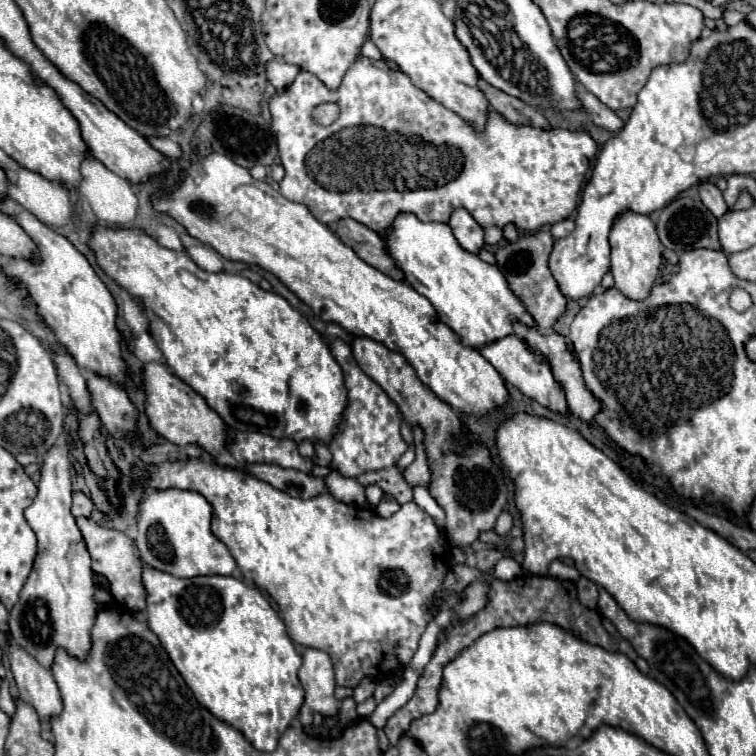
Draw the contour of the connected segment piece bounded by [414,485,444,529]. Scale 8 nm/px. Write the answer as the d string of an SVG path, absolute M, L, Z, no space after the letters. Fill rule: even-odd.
M416 485L416 487L414 487L414 501L416 501L428 515L434 515L434 519L438 519L438 527L444 529L444 511L442 511L442 507L432 499L432 495L428 493L426 487L422 487L422 485Z

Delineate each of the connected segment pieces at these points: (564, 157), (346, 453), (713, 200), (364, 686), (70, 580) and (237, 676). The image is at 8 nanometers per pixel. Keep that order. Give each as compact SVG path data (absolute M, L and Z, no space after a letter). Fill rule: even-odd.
M360 57L360 59L356 59L352 63L352 67L348 69L348 73L342 79L342 85L336 91L326 89L324 83L316 75L312 75L308 71L302 71L298 75L298 79L286 91L282 91L280 95L276 95L270 101L270 113L272 113L272 127L274 127L276 139L278 139L280 159L282 159L282 165L286 169L286 175L284 175L282 183L280 183L280 193L286 199L290 199L290 201L308 205L310 211L314 213L314 217L320 223L328 225L328 227L336 225L340 219L350 217L350 219L356 219L358 223L370 227L376 233L386 233L400 213L414 213L420 221L446 223L450 219L452 211L456 211L460 207L466 209L478 221L478 225L484 227L484 229L486 227L500 227L500 229L504 229L508 223L514 223L518 231L536 231L542 225L558 223L558 221L570 217L570 213L576 209L580 187L584 183L584 175L590 169L590 159L596 155L596 149L598 149L598 145L594 143L594 139L590 135L586 135L586 133L574 133L574 131L566 131L566 129L544 131L544 129L536 129L536 127L516 127L516 125L508 123L502 115L498 115L496 111L490 113L486 131L476 133L462 117L458 117L454 111L446 109L442 103L434 101L422 89L418 89L410 81L408 75L404 75L402 71L392 71L384 61L372 61L368 57ZM320 103L336 103L338 105L340 115L338 115L338 119L332 125L320 125L320 123L314 121L312 113L314 113L314 109Z
M338 341L330 343L332 355L344 371L344 381L348 381L348 407L344 411L344 419L340 423L340 433L330 443L332 451L332 467L338 469L346 477L358 477L366 471L378 471L394 465L400 455L408 449L400 435L400 413L392 399L388 399L386 391L378 383L374 383L354 361L350 345Z
M702 181L700 187L698 187L698 195L700 195L700 201L704 203L704 207L714 215L714 217L722 217L726 213L726 203L722 199L722 193L716 185L712 185L710 181Z
M364 678L359 685L353 690L353 699L356 703L362 703L373 695L377 683L370 678Z
M52 447L42 463L38 495L26 509L26 521L38 537L38 555L32 573L28 575L18 603L10 609L10 635L18 647L38 659L46 669L52 669L56 651L62 647L70 657L86 661L92 649L90 631L98 615L94 601L94 573L88 547L70 513L70 451L68 447Z
M142 563L142 585L144 585L144 591L146 591L146 621L148 621L148 627L150 627L150 631L154 631L158 635L164 651L170 655L172 663L176 665L176 669L182 675L182 679L186 681L186 685L192 689L198 703L202 703L214 717L218 717L224 723L232 725L234 729L242 731L246 735L246 739L250 739L250 743L254 747L258 747L258 751L274 751L276 745L278 745L280 735L288 729L292 719L298 715L298 711L304 703L304 691L302 691L300 681L298 681L298 669L302 665L302 657L296 653L294 643L288 637L282 619L272 609L268 599L256 587L248 587L246 583L242 583L240 579L236 579L232 575L202 575L202 577L192 577L192 579L178 579L178 577L174 577L170 573L164 573L164 571L158 571L158 569L154 569L146 563Z

